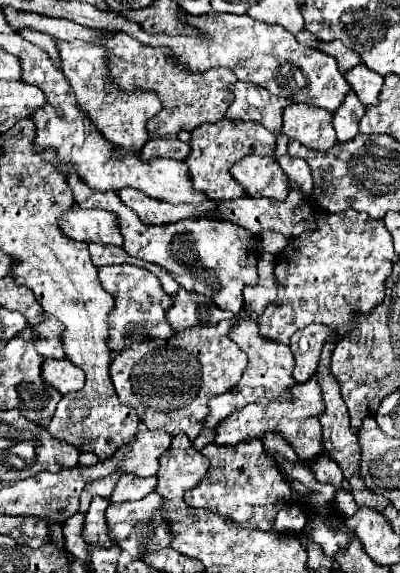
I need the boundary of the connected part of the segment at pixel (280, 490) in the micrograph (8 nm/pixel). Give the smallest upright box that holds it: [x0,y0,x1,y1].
[183,441,291,531]

